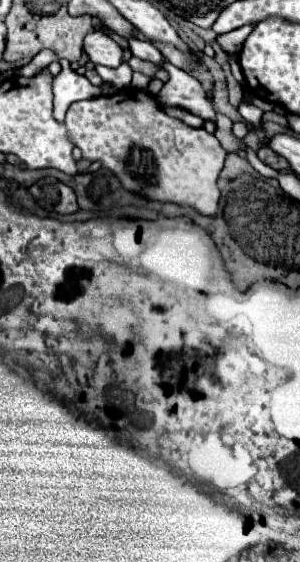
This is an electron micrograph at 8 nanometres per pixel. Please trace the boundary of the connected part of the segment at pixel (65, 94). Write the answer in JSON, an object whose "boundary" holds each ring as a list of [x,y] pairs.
{"boundary":[[[61,60],[61,66],[63,66],[61,74],[57,74],[53,78],[53,94],[55,94],[55,112],[53,112],[53,116],[57,120],[65,118],[65,112],[69,110],[69,106],[75,100],[99,96],[99,94],[95,94],[97,88],[85,76],[77,74],[71,68],[69,60]]]}

